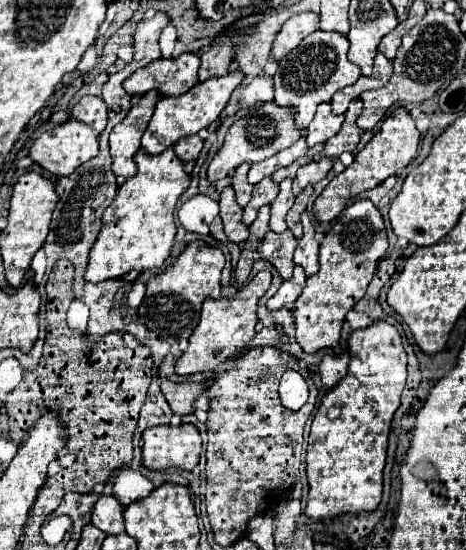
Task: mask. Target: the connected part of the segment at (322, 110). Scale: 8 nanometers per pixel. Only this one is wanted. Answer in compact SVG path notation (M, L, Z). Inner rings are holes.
M320 103L312 123L306 129L308 147L314 147L316 143L326 143L332 135L340 131L342 121L344 121L344 115L334 115L330 111L330 103Z

